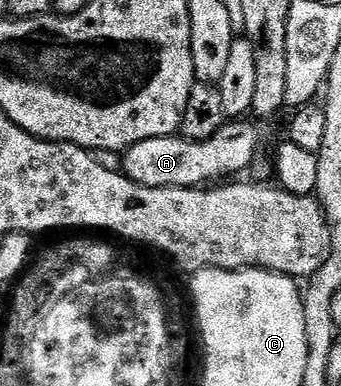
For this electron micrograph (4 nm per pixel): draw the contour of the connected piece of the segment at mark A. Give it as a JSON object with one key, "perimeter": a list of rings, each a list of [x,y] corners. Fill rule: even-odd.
{"perimeter":[[[229,121],[205,142],[194,142],[183,136],[142,140],[123,151],[122,173],[146,188],[200,188],[229,176],[243,175],[240,173],[255,160],[260,150],[260,130],[255,121],[248,121]]]}

